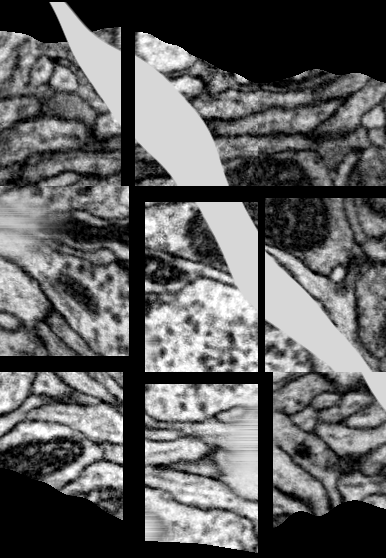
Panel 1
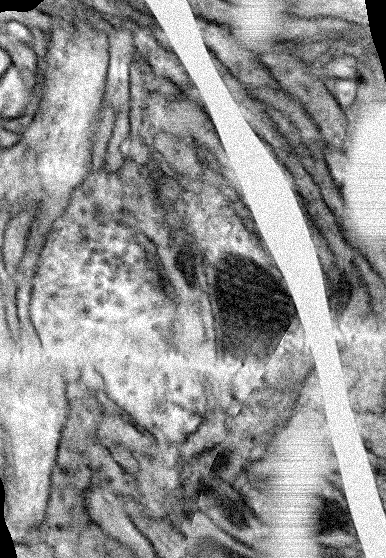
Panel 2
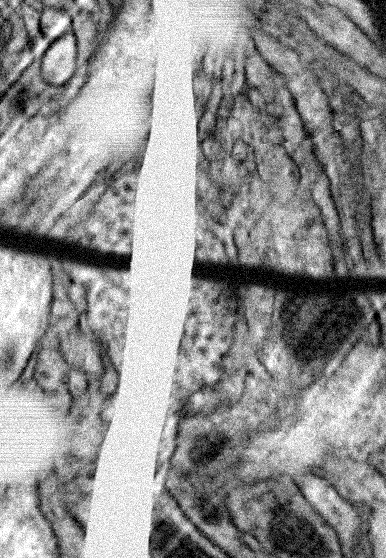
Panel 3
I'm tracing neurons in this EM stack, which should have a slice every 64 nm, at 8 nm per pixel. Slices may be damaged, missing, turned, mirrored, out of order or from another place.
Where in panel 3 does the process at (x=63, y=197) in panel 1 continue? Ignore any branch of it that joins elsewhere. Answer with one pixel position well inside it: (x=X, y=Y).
(x=320, y=303)

